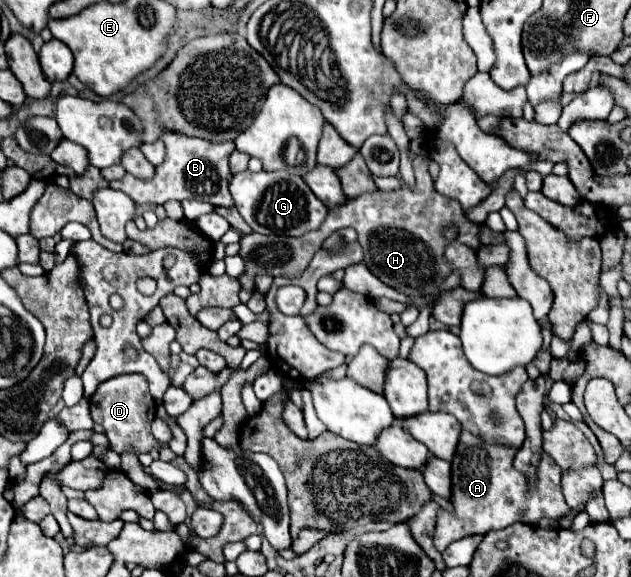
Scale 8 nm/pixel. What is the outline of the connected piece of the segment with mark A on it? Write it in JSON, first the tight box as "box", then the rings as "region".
{"box":[435,432,575,550],"region":[[[461,432],[457,454],[451,462],[453,466],[453,498],[451,504],[455,512],[439,512],[435,528],[435,546],[445,550],[451,542],[469,536],[469,534],[487,534],[491,530],[501,530],[519,520],[533,524],[537,518],[547,516],[559,520],[563,516],[573,516],[575,510],[567,506],[561,492],[561,474],[559,466],[547,458],[545,452],[537,468],[537,484],[533,490],[527,490],[527,478],[513,468],[513,448],[485,444],[481,438],[471,432]]]}

